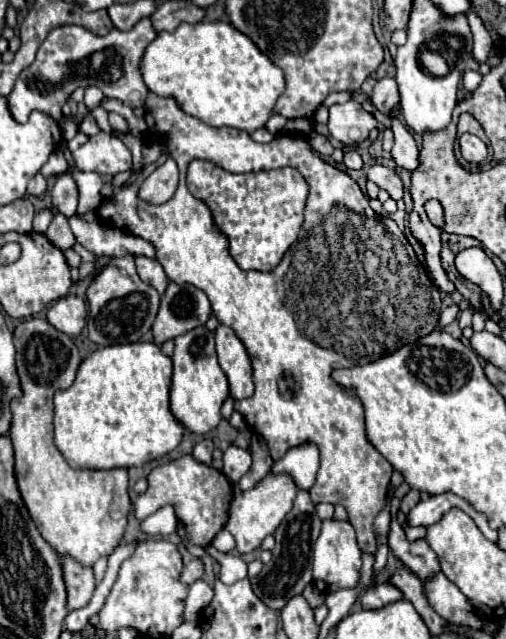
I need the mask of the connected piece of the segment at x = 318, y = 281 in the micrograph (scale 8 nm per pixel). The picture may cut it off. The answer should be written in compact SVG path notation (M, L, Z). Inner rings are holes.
M149 93L147 97L145 121L149 125L149 133L161 135L163 143L169 147L169 157L173 157L179 167L179 187L165 205L151 205L139 199L139 185L147 179L149 173L153 173L167 161L167 155L161 155L155 163L145 165L143 173L131 187L121 187L111 199L103 201L97 209L99 217L113 227L131 231L133 235L149 241L155 247L155 257L163 265L169 281L179 285L189 283L209 297L213 315L221 325L231 327L243 341L253 367L255 393L249 399L235 401L235 411L241 413L245 421L265 439L273 461L281 459L291 447L307 441L313 441L319 447L321 469L317 475L315 493L309 493L311 501L343 505L347 511L347 521L357 533L359 549L363 553L375 555L377 533L373 529L373 521L387 503L387 485L393 467L365 437L365 417L359 397L353 395L349 389L337 385L331 379L331 371L341 367L355 367L359 363L365 363L365 359L377 361L379 357L389 355L411 341L429 335L439 325L439 291L431 283L423 263L419 263L419 259L415 257L413 247L409 255L407 239L395 243L383 219L369 207L369 199L365 199L359 185L347 173L321 161L303 137L283 135L279 141L255 143L247 131L231 127L211 127L191 115L185 115L173 99L161 99L155 93ZM193 159L209 161L221 169L227 169L229 173L295 167L305 177L311 193L307 199L303 229L297 241L287 251L285 259L273 271L259 273L243 271L237 267L237 263L229 255L227 237L215 231L209 207L201 199L195 199L185 185L187 165Z

